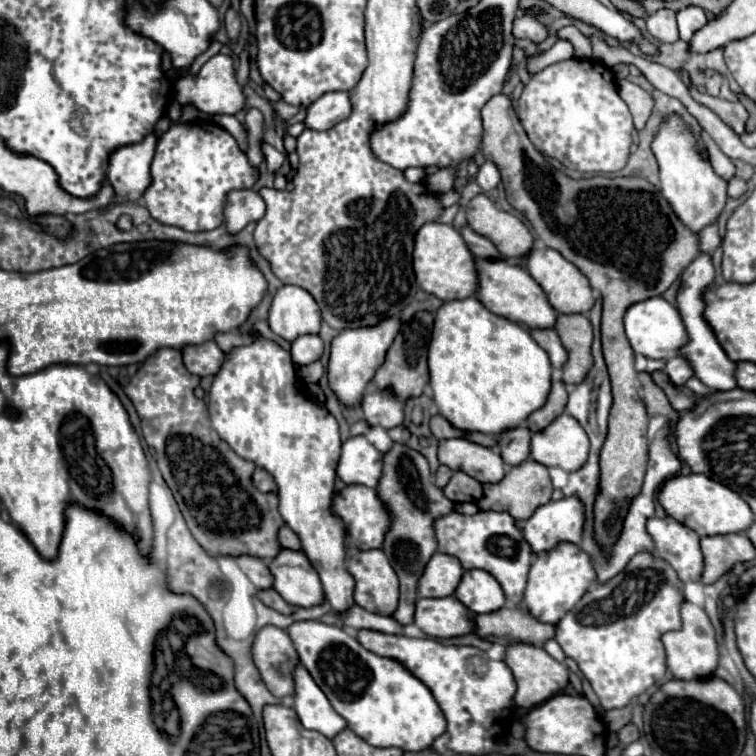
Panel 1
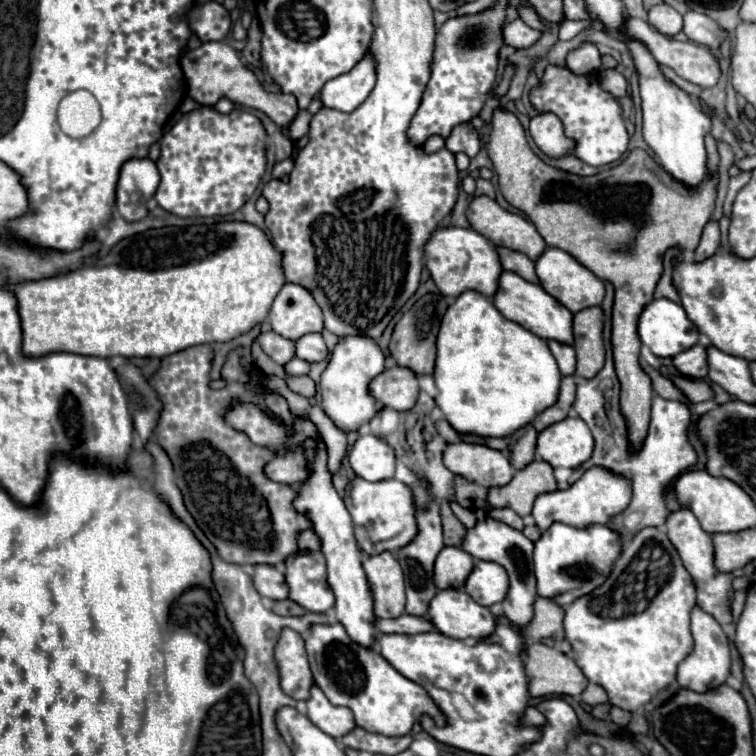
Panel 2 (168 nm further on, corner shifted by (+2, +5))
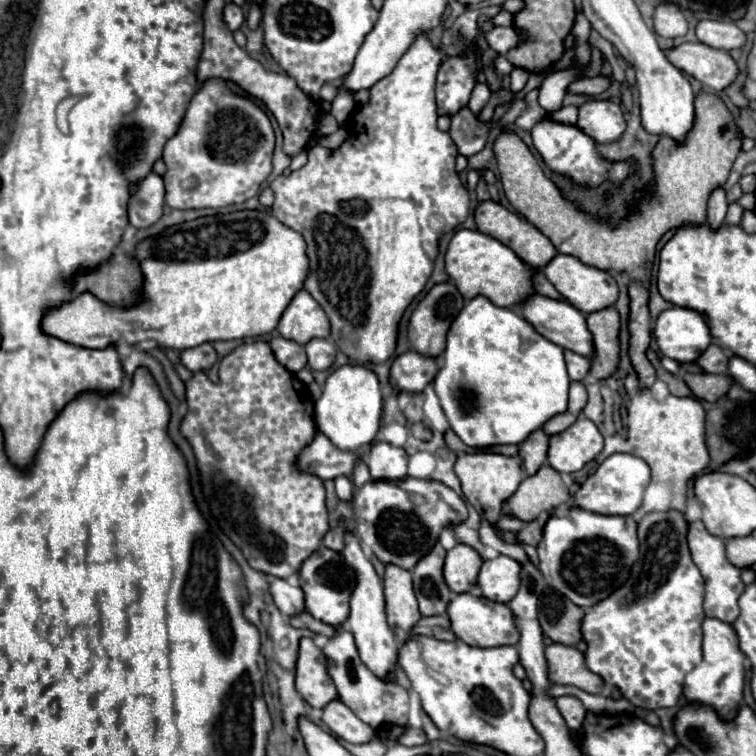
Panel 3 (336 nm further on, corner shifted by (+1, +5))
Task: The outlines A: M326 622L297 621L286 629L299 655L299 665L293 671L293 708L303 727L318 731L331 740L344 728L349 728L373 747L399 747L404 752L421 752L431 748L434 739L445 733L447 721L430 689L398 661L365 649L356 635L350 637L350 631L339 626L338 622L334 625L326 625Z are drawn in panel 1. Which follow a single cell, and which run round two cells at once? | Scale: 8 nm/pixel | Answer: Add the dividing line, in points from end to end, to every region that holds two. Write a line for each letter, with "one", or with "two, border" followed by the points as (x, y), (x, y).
A: two, border (299, 664), (306, 669), (329, 704), (346, 722), (347, 727)

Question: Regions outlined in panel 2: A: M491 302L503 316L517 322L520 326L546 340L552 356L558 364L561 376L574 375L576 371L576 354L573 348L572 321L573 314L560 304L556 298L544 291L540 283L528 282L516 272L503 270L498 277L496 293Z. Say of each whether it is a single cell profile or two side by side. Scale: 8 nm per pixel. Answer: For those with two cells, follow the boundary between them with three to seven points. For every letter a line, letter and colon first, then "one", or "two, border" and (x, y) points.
A: two, border (546, 340), (549, 338), (555, 339), (572, 345)

